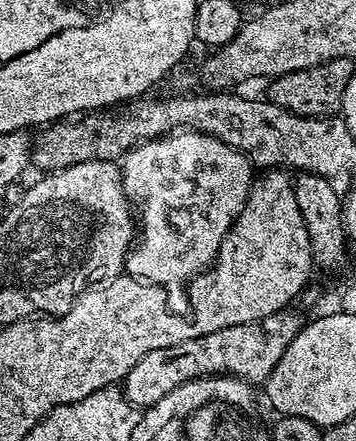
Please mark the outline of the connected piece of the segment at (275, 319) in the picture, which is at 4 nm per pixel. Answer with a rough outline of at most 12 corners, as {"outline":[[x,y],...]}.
{"outline":[[286,309],[147,353],[138,409],[210,375],[264,384],[301,332]]}

